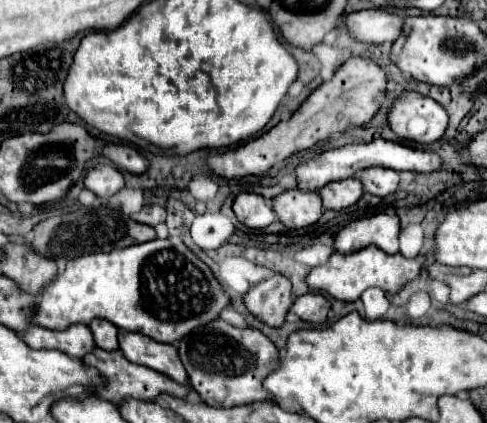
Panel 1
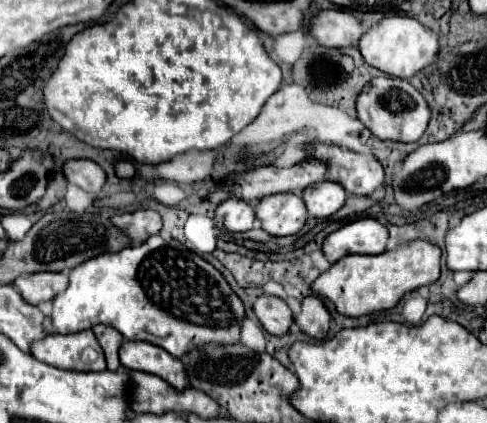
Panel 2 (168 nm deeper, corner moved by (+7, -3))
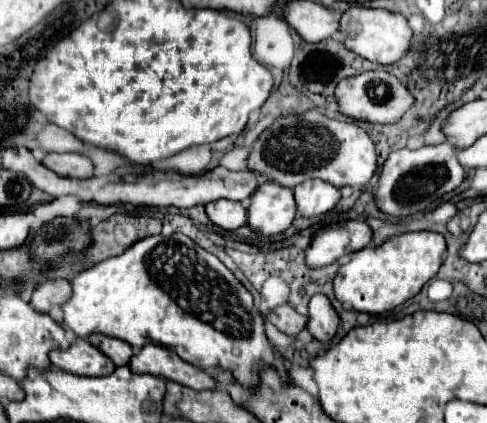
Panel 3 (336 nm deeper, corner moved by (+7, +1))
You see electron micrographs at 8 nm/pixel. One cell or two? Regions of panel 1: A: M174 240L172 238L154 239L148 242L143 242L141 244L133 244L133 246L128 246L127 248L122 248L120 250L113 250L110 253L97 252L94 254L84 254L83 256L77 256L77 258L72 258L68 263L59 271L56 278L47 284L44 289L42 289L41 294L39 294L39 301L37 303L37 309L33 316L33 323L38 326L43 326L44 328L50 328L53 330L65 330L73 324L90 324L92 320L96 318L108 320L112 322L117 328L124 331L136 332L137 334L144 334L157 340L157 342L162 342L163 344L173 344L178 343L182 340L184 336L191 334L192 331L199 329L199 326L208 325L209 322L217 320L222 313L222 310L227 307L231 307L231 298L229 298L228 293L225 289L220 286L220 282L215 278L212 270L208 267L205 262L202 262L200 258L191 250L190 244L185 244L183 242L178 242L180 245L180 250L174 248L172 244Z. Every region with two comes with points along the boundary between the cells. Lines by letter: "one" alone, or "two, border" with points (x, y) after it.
A: one

